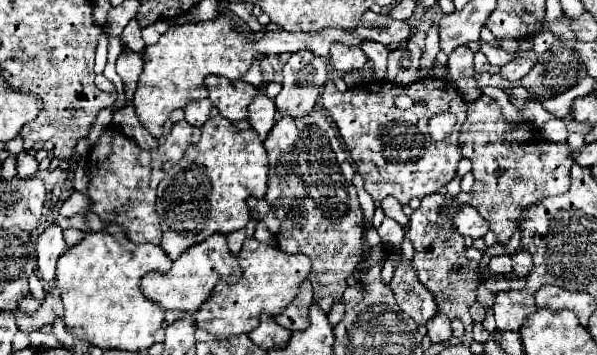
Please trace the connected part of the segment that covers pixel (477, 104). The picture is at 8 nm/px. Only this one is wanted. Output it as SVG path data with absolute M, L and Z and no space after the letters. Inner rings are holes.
M480 96L468 104L468 118L460 128L462 156L472 160L472 174L476 178L472 192L472 206L488 220L498 244L506 244L528 206L540 198L556 196L568 190L570 182L570 148L566 144L546 142L532 124L510 126L490 96Z

